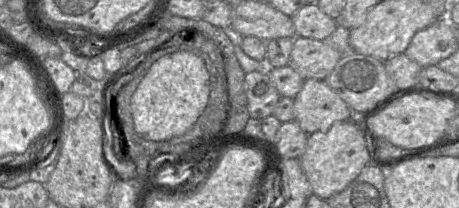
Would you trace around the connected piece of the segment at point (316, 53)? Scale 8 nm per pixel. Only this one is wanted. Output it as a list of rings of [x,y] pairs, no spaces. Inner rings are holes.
[[[296,36],[289,65],[304,79],[325,80],[342,54],[327,41]]]

